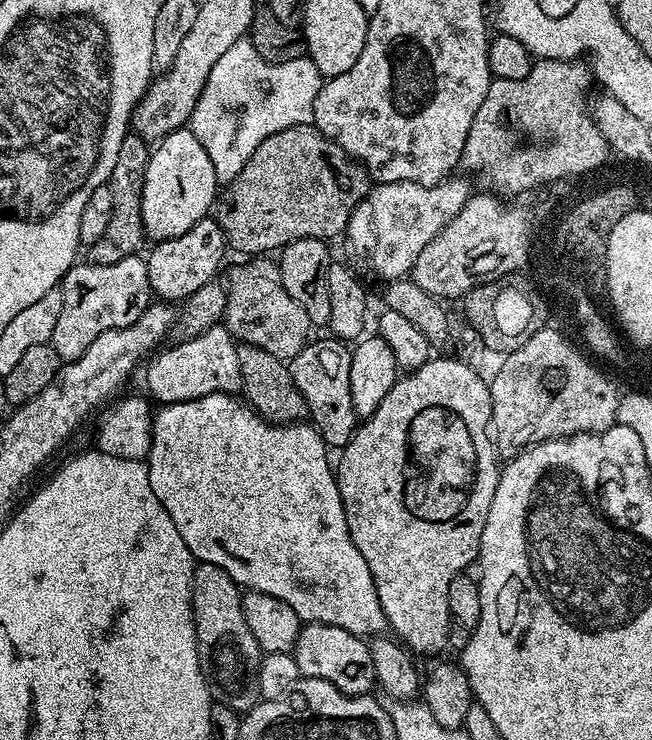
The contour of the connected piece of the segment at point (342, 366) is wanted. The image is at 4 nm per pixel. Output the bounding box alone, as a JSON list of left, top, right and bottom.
[290,338,358,450]

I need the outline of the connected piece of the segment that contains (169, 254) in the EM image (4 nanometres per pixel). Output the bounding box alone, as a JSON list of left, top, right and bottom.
[146,218,226,302]

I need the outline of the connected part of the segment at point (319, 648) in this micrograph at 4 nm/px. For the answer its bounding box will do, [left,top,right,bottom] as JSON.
[291,622,377,696]

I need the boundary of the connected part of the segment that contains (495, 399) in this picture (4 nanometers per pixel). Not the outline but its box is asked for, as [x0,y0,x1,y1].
[490,326,621,446]

